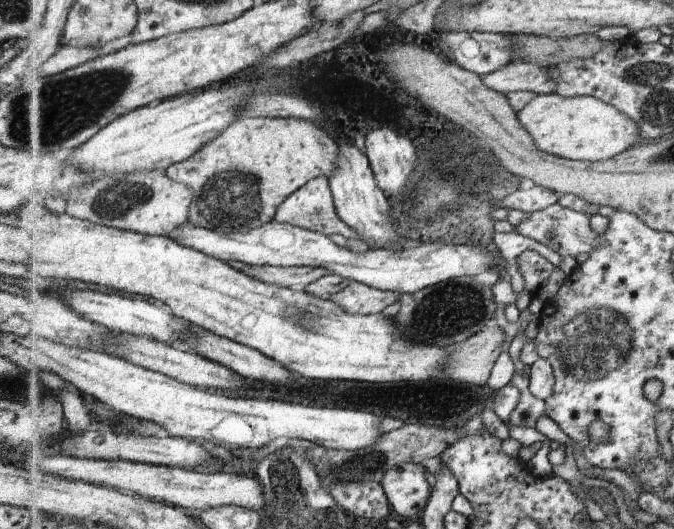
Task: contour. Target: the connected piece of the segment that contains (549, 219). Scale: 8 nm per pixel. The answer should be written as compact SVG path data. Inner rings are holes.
M558 203L555 206L550 206L547 210L531 213L531 216L516 228L517 233L547 245L565 259L575 259L576 256L583 253L589 254L601 246L601 235L593 230L590 216L561 206Z

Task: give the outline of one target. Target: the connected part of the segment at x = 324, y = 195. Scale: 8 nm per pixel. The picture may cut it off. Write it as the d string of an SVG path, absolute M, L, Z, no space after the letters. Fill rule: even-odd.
M319 176L315 180L301 187L297 192L293 192L291 196L277 209L275 218L282 223L289 223L295 226L309 229L315 232L323 233L328 237L331 234L341 234L347 239L362 238L357 230L353 230L349 224L341 220L336 209L335 199L331 194L330 180L328 177Z

